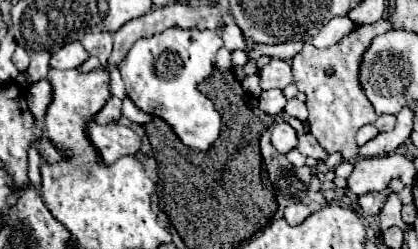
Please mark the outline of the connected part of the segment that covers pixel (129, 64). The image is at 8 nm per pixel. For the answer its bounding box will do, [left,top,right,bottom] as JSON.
[119,27,221,151]

